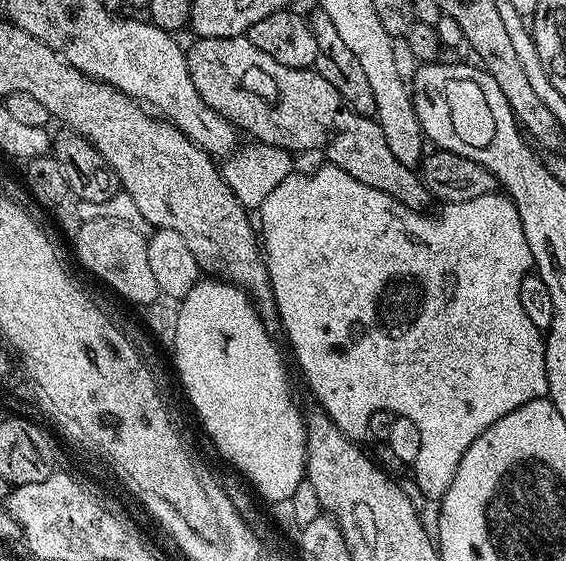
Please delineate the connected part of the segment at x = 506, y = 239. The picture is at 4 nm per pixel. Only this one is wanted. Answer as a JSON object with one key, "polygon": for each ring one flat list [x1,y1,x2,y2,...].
{"polygon":[[323,163,323,168,315,172,295,171,272,194,264,198,260,209,260,243,264,249,266,269,270,275,270,285,274,291,274,304,278,308,277,319,282,320,290,348,298,359,298,368,306,375,306,384,319,400,321,411,325,412,344,435,354,438,357,432,365,433,370,426,373,412,392,412,395,416,407,416,416,422,420,430,420,458,417,467,426,476,438,476,439,493,448,490,460,458,504,414,512,414,524,402,541,400,548,393,548,374,546,373,546,341,543,329,532,326,524,306,520,306,520,282,528,275,522,268,522,246,514,246,514,236,524,232,514,232,516,206,498,192,489,192,480,199,472,198,460,204,448,204,439,216,426,212,413,212,399,200,393,200,364,182,356,182,352,174,340,170,335,164]]}

